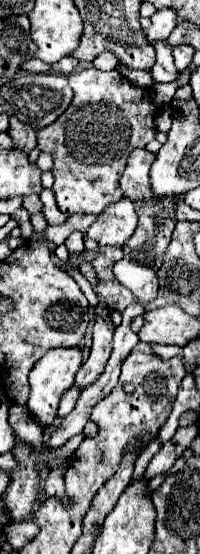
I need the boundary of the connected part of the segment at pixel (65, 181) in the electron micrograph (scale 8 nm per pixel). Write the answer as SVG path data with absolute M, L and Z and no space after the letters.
M85 69L69 75L73 101L65 115L49 127L37 131L39 149L53 157L53 191L61 211L101 213L111 203L123 199L119 179L133 149L155 139L157 105L149 91L133 87L119 71Z

